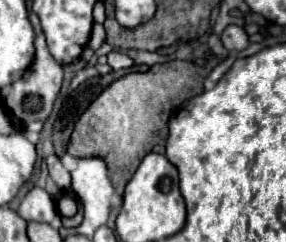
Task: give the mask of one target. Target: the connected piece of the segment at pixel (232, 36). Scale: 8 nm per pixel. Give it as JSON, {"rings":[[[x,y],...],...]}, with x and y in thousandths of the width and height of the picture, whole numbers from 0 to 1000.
{"rings":[[[804,103],[804,112],[790,112],[783,120],[783,136],[769,145],[769,169],[776,169],[776,186],[797,202],[797,211],[811,211],[811,202],[853,202],[860,186],[867,186],[867,145],[860,145],[860,128],[846,120],[846,112],[832,112],[832,103]]]}

